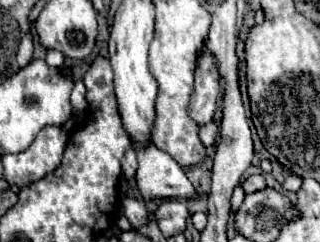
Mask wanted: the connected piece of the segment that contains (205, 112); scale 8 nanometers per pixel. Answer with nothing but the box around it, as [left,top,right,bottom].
[189,51,223,125]

